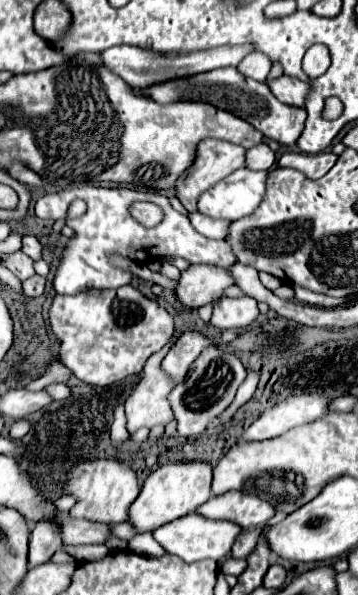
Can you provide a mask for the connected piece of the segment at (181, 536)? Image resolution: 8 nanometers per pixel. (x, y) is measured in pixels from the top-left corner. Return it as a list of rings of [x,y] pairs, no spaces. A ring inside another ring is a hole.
[[[185,514],[185,518],[177,518],[173,522],[163,524],[157,530],[153,530],[153,538],[165,548],[165,552],[183,558],[185,562],[197,562],[197,560],[211,558],[211,560],[223,564],[241,532],[243,532],[241,526],[237,526],[233,522],[217,522],[217,520],[201,518],[199,514]]]

